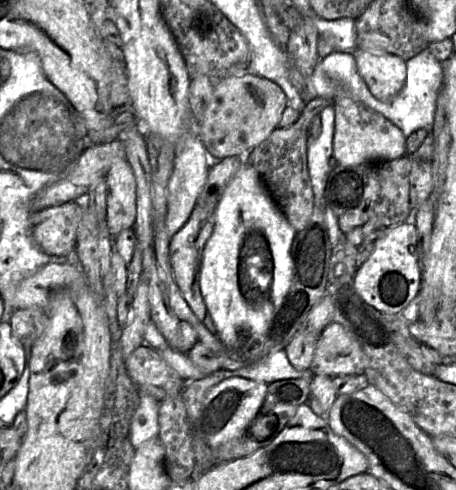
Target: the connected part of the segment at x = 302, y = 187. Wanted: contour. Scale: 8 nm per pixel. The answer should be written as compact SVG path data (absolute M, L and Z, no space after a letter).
M315 98L305 103L300 116L292 125L277 126L264 141L243 156L258 172L273 201L297 233L305 228L314 207L307 160L308 128L315 115L329 103L324 98Z

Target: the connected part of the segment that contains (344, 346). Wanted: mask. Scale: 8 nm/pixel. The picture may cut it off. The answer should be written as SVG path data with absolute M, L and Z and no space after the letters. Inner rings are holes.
M331 322L320 334L309 370L334 377L362 375L366 368L367 358L357 340L343 325Z

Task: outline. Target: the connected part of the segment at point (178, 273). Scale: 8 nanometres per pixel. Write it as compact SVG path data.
M196 202L188 221L171 237L169 243L169 259L175 283L201 322L207 314L207 308L200 288L200 267L205 245L214 230L216 206L200 205Z

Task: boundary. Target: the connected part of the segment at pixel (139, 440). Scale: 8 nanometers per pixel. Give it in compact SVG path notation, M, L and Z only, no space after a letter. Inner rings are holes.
M139 392L139 405L130 423L130 441L137 450L146 441L158 436L159 401Z

